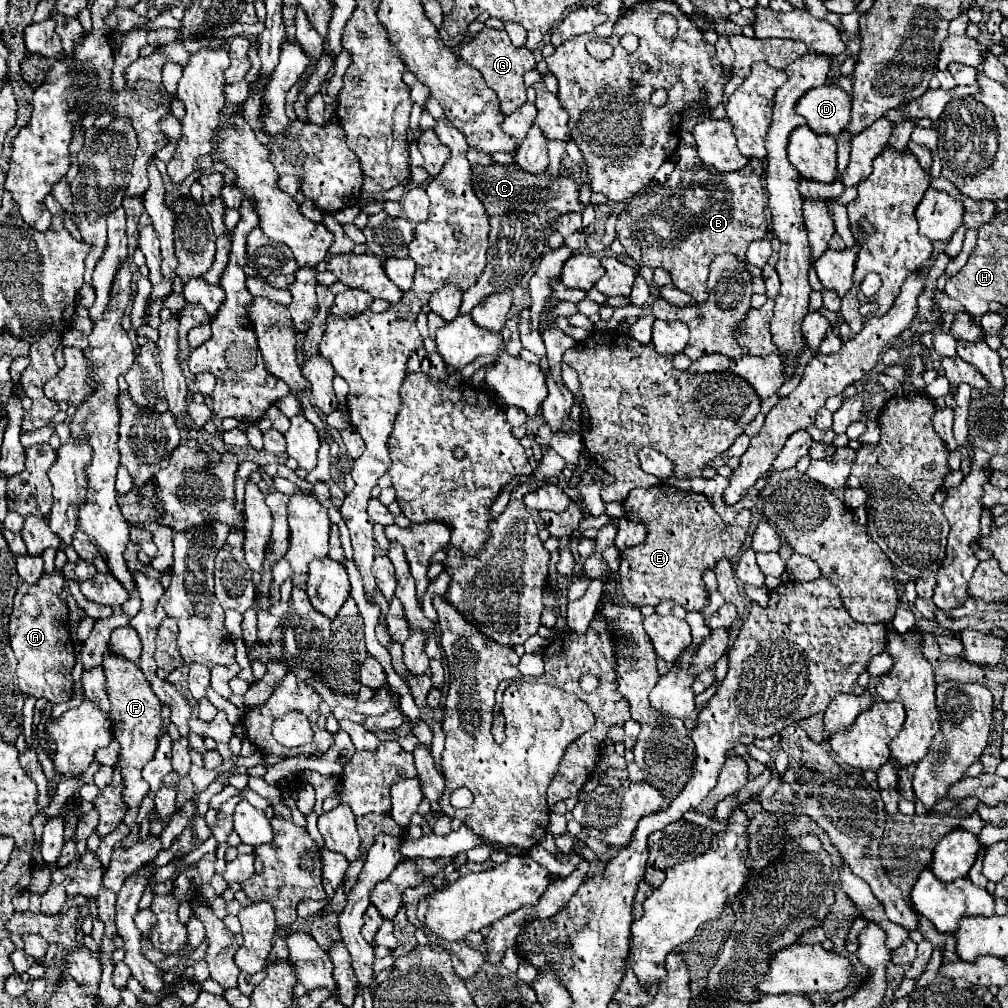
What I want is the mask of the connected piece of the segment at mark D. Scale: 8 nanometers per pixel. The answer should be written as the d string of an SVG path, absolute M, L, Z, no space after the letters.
M825 84L803 94L797 100L795 112L807 120L815 134L837 136L851 118L851 96L835 84Z

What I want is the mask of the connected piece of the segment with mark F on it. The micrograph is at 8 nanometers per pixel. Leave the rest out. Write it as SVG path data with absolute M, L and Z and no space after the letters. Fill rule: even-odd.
M105 652L103 670L107 676L107 694L111 700L109 716L111 716L111 720L115 720L113 738L121 744L117 768L121 770L121 776L123 776L123 802L127 804L127 814L125 814L123 822L131 828L129 836L123 838L123 848L131 848L133 844L139 842L139 826L135 822L135 816L139 812L141 800L149 792L149 782L141 776L141 770L155 756L157 744L163 736L163 718L161 718L163 704L151 692L151 686L147 684L143 672L129 660L123 660L123 658L117 658L117 656Z

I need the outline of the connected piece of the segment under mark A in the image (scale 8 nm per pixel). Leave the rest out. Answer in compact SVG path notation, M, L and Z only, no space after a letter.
M57 568L51 574L45 572L37 584L17 586L17 592L13 598L13 612L9 618L9 640L17 658L17 676L19 676L19 688L23 698L27 696L45 698L51 704L69 702L73 698L71 670L75 666L75 646L73 646L73 640L69 640L71 634L69 634L69 622L67 622L67 606L59 598L63 584L65 584L65 574L61 568Z

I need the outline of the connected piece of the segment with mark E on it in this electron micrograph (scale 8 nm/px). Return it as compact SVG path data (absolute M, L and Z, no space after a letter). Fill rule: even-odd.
M657 484L651 488L635 488L623 502L625 514L631 520L647 524L649 532L645 542L637 544L635 548L625 548L621 552L621 568L619 568L619 590L631 606L657 606L665 600L673 600L681 604L685 610L701 610L707 604L707 590L701 580L705 568L713 568L721 558L735 558L741 554L741 546L751 528L751 512L741 510L735 518L735 524L725 524L719 514L713 510L711 502L703 494L685 492L669 484Z

